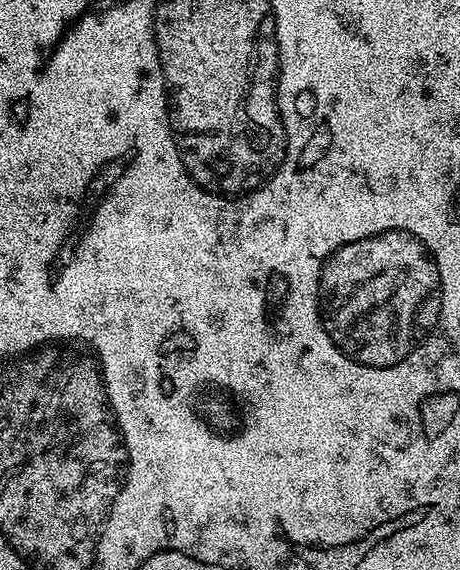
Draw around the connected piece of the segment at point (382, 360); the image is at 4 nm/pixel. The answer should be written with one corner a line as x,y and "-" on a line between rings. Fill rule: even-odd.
408,225
387,229
384,233
362,235
354,243
346,243
342,247
334,247
320,257
320,266
316,268
316,325
320,325
320,333
328,337
328,345
336,349
336,357
340,361
348,361
348,365
360,365
360,369
376,369
376,373
388,373
388,369
400,369
404,361
412,361
432,337
436,337
436,329
444,325
444,273
440,273
440,257
436,257
436,249
428,245
428,237
420,237

